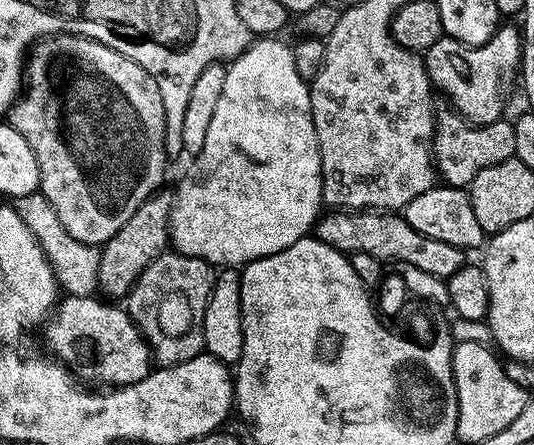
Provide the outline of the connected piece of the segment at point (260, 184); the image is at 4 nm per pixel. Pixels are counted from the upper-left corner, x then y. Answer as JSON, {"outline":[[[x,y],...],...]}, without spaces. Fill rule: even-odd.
{"outline":[[[264,35],[253,40],[244,52],[231,58],[226,68],[226,79],[222,83],[222,96],[218,98],[218,108],[214,111],[214,119],[210,119],[210,127],[206,130],[206,143],[202,151],[191,158],[192,166],[184,173],[180,186],[174,189],[172,210],[168,220],[168,236],[175,252],[185,253],[188,257],[203,257],[213,267],[243,267],[252,261],[262,259],[266,255],[274,255],[294,243],[298,239],[309,236],[322,213],[324,199],[324,172],[320,162],[320,148],[314,131],[314,119],[310,107],[309,82],[298,75],[298,67],[294,67],[292,45],[289,42],[276,41],[275,36]]]}

